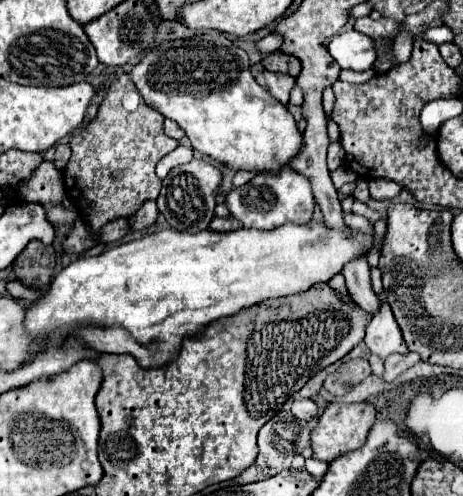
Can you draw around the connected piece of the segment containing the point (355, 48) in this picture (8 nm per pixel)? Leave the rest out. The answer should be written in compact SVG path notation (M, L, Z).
M347 30L331 36L331 40L327 40L327 50L345 70L363 72L375 62L373 40L357 30Z

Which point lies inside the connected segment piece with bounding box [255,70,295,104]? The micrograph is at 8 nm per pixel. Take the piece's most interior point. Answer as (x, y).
(277, 85)

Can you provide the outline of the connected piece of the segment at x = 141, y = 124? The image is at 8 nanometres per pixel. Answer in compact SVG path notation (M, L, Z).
M127 74L113 80L95 120L73 134L69 144L71 160L63 172L65 192L77 214L89 224L95 240L107 222L131 218L143 202L157 200L161 178L157 178L155 166L179 146L163 132L163 114L145 104Z

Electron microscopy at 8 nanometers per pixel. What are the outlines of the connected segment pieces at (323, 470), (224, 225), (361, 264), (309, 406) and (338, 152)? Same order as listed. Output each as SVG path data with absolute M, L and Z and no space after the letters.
M307 458L307 462L305 462L305 470L307 470L315 480L321 480L321 478L327 474L327 468L329 468L329 464L323 462L323 460Z
M232 217L213 218L213 220L211 220L211 224L209 224L209 228L211 228L213 232L231 232L241 226L241 222Z
M365 254L357 256L355 260L347 262L341 272L347 280L347 290L353 296L353 300L367 310L369 314L375 314L379 310L379 300L371 288L371 278L369 278L369 264Z
M307 398L305 400L295 400L293 406L291 406L291 412L293 412L293 416L297 420L305 420L305 422L309 422L309 420L319 416L317 404L313 400L307 400Z
M331 142L329 144L329 150L327 150L327 164L329 164L329 170L337 170L341 164L343 164L343 148L339 142Z

